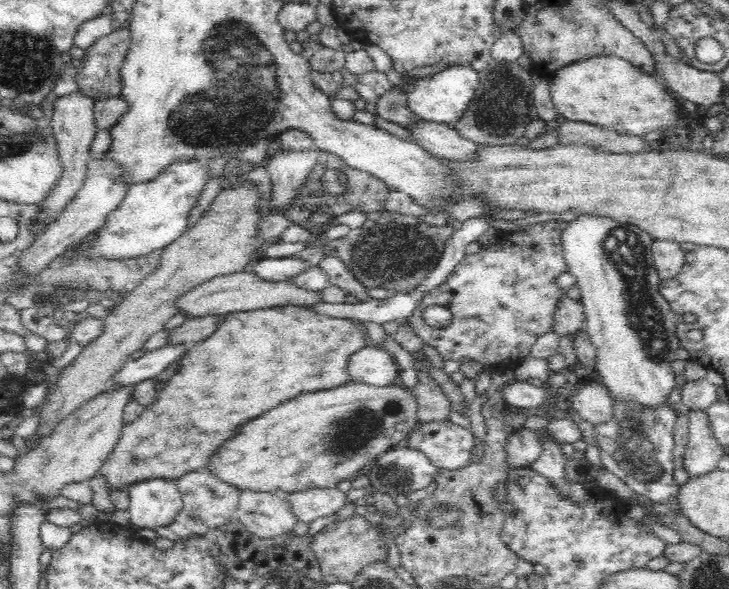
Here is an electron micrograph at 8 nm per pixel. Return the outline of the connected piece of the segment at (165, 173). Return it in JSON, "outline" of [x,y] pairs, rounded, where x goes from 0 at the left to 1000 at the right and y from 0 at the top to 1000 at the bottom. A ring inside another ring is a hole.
{"outline":[[[250,268],[239,272],[236,278],[222,285],[217,299],[211,299],[203,307],[184,311],[170,340],[170,350],[159,360],[151,363],[147,379],[139,390],[136,406],[125,418],[122,428],[126,435],[144,435],[145,438],[167,438],[167,435],[189,435],[209,428],[211,421],[229,418],[239,411],[241,404],[250,401],[250,396],[258,387],[258,367],[261,357],[266,355],[280,319],[288,309],[288,285],[285,285],[287,270],[274,268]]]}

